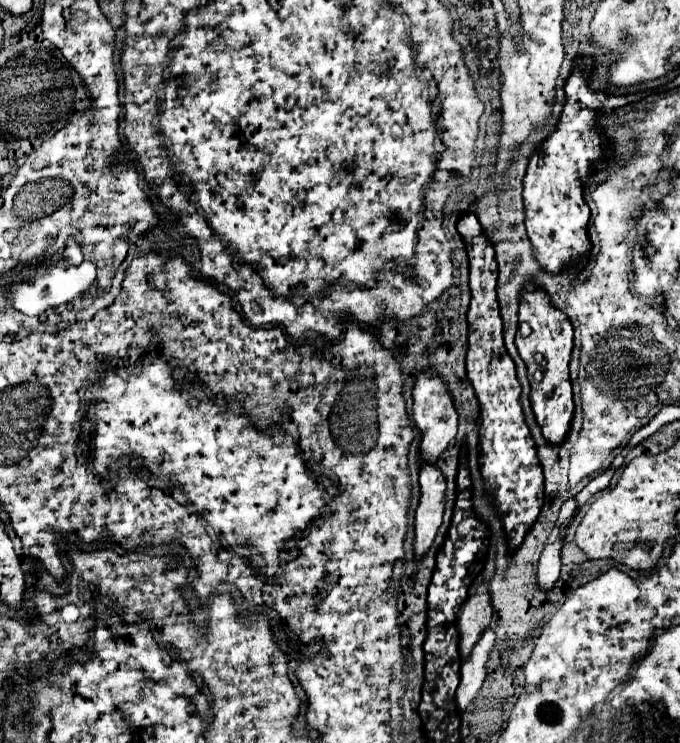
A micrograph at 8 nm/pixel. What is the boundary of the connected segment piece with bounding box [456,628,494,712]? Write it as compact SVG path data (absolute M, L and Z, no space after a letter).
M486 628L484 636L480 636L480 644L472 648L472 656L468 656L468 664L462 664L460 668L460 686L456 690L456 706L460 712L464 712L478 690L482 688L486 680L486 662L490 656L490 650L494 646L492 630Z

